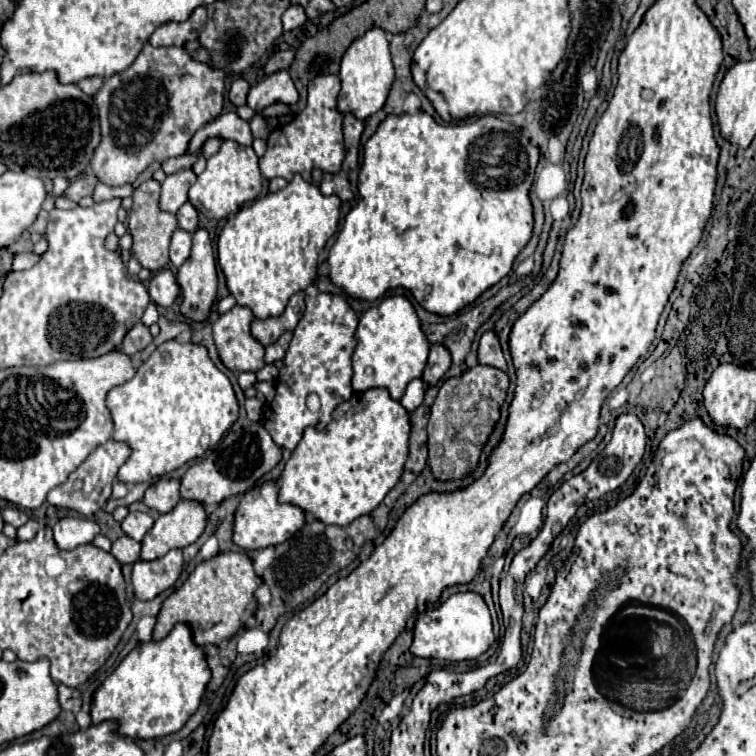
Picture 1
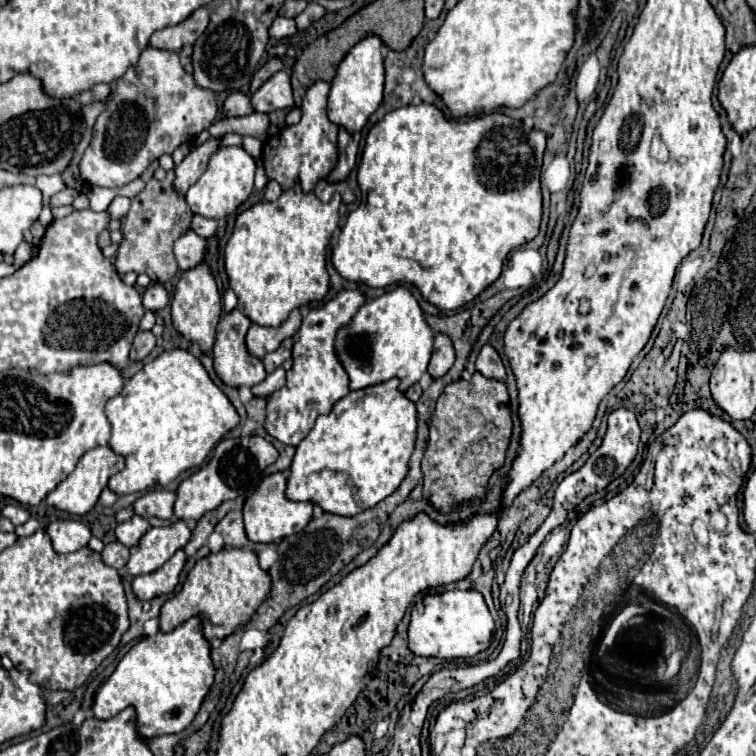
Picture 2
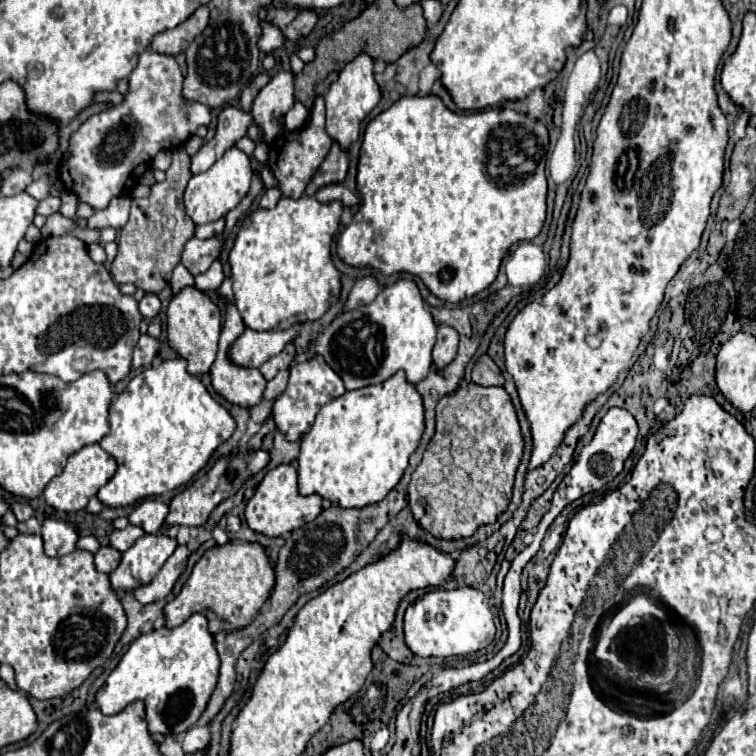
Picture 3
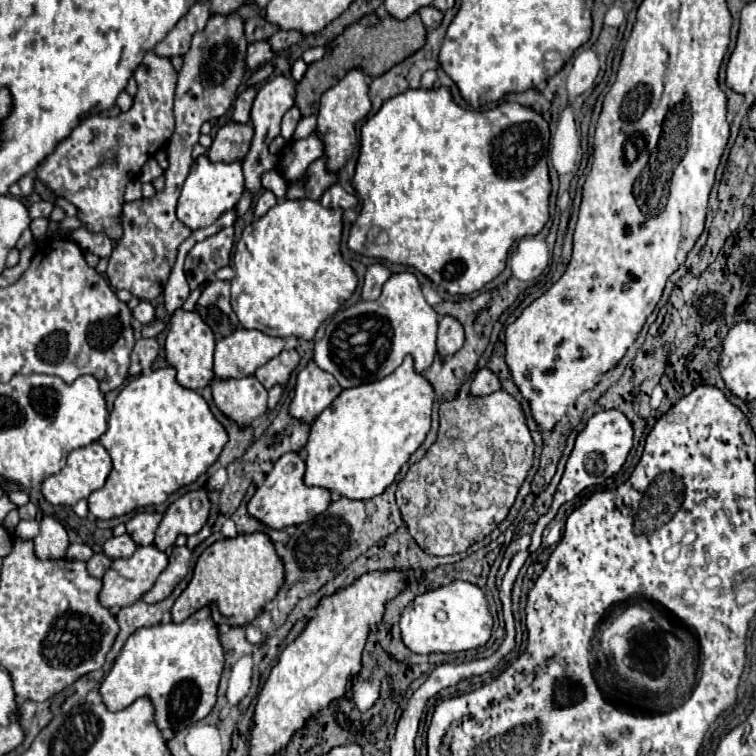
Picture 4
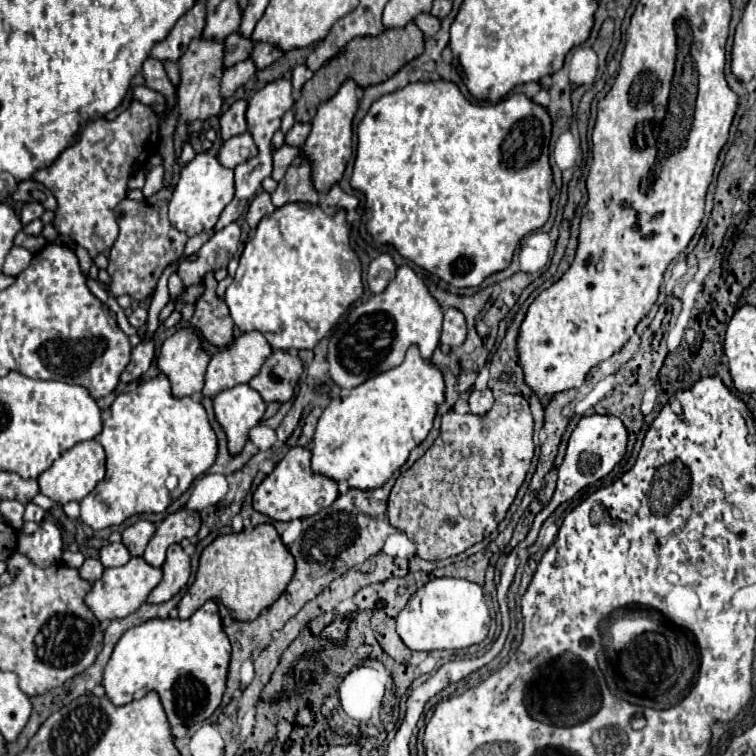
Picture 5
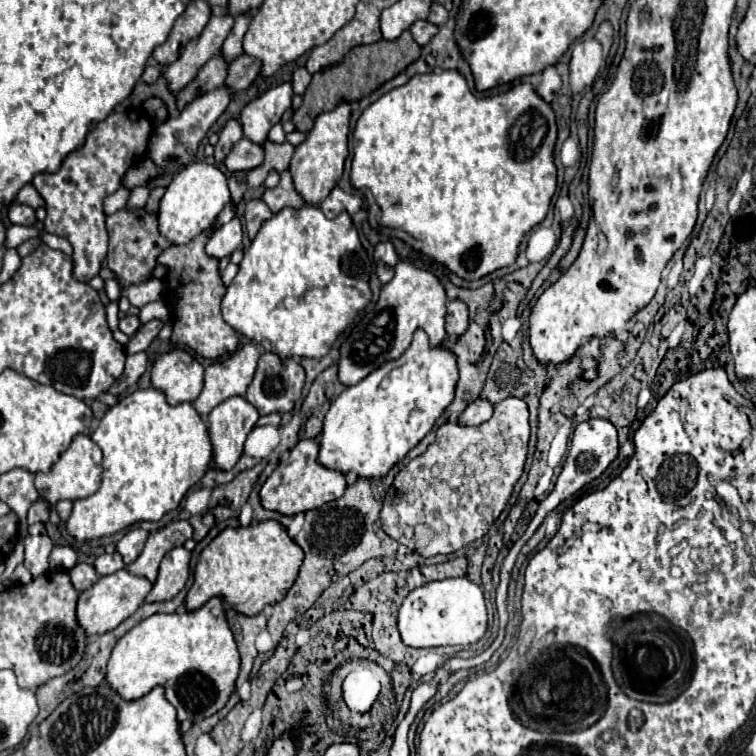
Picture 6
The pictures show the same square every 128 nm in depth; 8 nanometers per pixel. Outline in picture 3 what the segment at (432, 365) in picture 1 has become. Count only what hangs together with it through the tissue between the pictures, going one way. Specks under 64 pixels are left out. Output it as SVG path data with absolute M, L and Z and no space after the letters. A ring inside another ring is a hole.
M440 324L438 326L438 340L436 340L436 346L434 346L434 352L432 352L434 366L446 368L456 358L456 352L458 352L458 332L456 332L456 328Z

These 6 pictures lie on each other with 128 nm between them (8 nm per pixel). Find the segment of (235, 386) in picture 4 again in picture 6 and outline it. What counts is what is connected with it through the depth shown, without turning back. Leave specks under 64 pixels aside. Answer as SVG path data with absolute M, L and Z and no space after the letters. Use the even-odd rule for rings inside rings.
M242 396L218 404L208 416L208 436L212 442L212 460L216 470L232 470L242 456L248 432L260 418L258 410Z

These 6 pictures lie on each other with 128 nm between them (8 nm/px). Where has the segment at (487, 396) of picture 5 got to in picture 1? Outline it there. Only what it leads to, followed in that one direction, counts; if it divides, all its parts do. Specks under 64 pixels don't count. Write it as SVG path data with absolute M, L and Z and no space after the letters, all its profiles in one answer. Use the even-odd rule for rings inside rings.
M486 332L478 346L478 362L484 366L492 366L498 370L506 370L506 360L500 348L500 342L494 332Z

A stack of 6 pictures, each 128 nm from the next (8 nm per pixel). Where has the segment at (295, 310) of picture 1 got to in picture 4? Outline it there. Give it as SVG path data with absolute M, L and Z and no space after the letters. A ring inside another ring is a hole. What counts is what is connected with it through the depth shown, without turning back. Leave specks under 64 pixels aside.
M236 328L216 344L214 378L246 378L284 350L284 338L272 338L260 330Z

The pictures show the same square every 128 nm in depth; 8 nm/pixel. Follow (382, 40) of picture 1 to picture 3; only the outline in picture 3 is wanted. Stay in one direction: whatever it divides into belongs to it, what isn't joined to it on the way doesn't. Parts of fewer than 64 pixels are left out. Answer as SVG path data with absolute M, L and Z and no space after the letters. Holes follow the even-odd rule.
M368 54L356 56L352 62L344 66L338 80L328 88L324 102L326 102L326 132L342 150L348 150L352 142L360 136L360 124L362 120L374 110L374 106L380 102L380 88L374 80L372 72L374 60Z

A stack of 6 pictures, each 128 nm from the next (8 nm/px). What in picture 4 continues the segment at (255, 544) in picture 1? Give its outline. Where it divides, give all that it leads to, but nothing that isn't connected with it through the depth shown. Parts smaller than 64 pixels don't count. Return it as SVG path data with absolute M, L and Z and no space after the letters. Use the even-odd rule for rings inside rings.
M298 452L284 454L268 472L264 484L250 498L248 512L274 530L302 524L302 522L308 522L314 516L322 514L330 504L330 492L326 488L320 488L320 486L306 486L304 472L306 472L306 464Z

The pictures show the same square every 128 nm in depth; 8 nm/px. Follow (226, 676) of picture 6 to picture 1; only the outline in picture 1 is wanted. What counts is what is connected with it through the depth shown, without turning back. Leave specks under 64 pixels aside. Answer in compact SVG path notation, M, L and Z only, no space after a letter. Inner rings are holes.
M176 624L166 638L138 644L102 682L90 710L92 724L118 720L120 734L142 740L174 734L196 712L208 682L210 668L202 646L192 640L188 624Z

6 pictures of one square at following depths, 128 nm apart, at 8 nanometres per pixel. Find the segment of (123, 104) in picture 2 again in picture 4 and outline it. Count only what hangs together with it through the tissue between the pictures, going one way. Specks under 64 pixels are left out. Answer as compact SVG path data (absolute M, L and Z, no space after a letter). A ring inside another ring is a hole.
M148 52L142 64L136 68L134 78L138 82L138 92L128 112L122 112L116 118L88 116L36 168L36 178L46 184L46 188L78 208L78 220L86 230L94 234L102 232L114 242L122 236L120 212L126 184L138 178L142 164L152 158L154 152L162 150L174 132L172 104L176 70L172 68L170 60Z

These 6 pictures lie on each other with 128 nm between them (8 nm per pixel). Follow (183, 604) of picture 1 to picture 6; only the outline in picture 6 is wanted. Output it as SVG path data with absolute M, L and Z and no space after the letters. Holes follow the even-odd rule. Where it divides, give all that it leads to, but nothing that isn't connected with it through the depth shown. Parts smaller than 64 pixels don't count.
M264 520L246 528L226 528L202 550L194 568L194 584L186 596L186 608L196 610L212 596L218 596L236 612L256 616L266 604L276 604L286 596L296 582L302 560L302 548L276 520Z

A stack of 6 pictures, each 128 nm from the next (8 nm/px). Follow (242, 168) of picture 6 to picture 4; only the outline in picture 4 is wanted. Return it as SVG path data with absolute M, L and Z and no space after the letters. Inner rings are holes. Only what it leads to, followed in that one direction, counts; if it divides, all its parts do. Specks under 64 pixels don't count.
M228 122L222 126L208 150L208 158L212 162L242 162L248 154L252 140L252 126L250 124L236 124Z

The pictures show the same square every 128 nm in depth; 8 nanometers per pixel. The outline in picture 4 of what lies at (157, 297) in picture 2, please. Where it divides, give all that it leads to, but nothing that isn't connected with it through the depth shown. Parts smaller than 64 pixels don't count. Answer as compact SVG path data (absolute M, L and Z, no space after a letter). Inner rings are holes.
M140 302L134 310L132 310L132 316L134 316L134 320L138 320L140 324L150 324L152 320L154 320L154 308L152 308L152 304L150 302Z

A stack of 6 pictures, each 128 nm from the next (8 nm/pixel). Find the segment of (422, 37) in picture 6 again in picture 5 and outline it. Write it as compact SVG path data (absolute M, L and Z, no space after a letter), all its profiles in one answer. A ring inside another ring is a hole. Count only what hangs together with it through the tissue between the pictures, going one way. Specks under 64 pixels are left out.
M418 14L414 18L416 26L422 30L422 34L428 38L428 36L434 36L438 30L440 30L440 20L432 14Z

